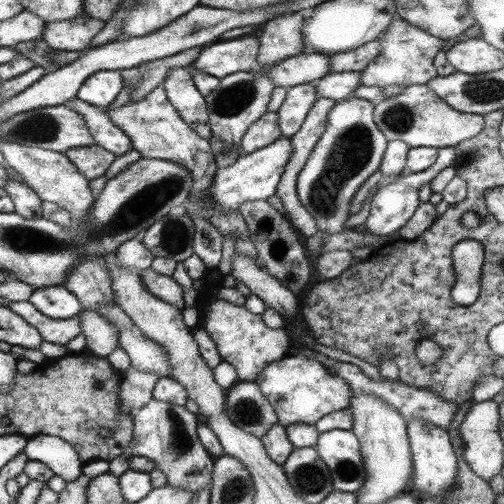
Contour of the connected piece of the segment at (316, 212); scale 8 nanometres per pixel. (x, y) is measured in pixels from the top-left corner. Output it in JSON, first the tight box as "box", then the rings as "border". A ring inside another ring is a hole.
{"box":[296,96,387,233],"border":[[[353,96],[337,101],[327,113],[325,130],[298,172],[296,193],[303,208],[315,219],[319,231],[339,233],[349,212],[349,200],[375,170],[387,141],[373,122],[375,103]]]}

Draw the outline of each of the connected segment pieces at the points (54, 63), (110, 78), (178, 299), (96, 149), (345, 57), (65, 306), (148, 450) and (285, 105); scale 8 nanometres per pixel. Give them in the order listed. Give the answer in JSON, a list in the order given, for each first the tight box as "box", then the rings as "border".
[{"box":[13,37,81,74],"border":[[[41,37],[27,43],[20,43],[13,47],[14,52],[23,54],[31,59],[33,64],[43,68],[43,74],[47,74],[69,64],[81,55],[81,52],[64,52],[52,50]]]},{"box":[74,70,123,107],"border":[[[102,70],[91,73],[76,91],[74,96],[87,104],[96,107],[107,107],[123,87],[119,71]]]},{"box":[139,267,185,312],"border":[[[149,267],[139,273],[139,279],[143,281],[145,289],[153,297],[161,299],[163,303],[175,305],[179,312],[185,307],[185,304],[183,304],[183,288],[171,277],[157,274],[157,272]]]},{"box":[64,144,117,181],"border":[[[95,144],[69,148],[64,152],[64,155],[87,181],[103,175],[113,159],[117,157]]]},{"box":[327,40,380,73],"border":[[[375,40],[351,51],[327,56],[327,60],[329,60],[329,73],[360,72],[379,55],[379,52],[380,45]]]},{"box":[27,285,81,319],"border":[[[63,285],[35,289],[27,301],[37,311],[51,319],[73,318],[81,311],[77,297],[67,291]]]},{"box":[107,399,214,492],"border":[[[152,399],[134,411],[131,418],[132,442],[119,456],[108,462],[107,473],[111,476],[121,476],[131,468],[131,459],[139,456],[149,460],[156,470],[163,472],[166,484],[171,488],[195,492],[211,484],[214,458],[211,458],[197,439],[197,418],[193,414],[176,404]]]},{"box":[276,83,317,138],"border":[[[313,83],[288,87],[283,103],[276,110],[281,137],[289,138],[299,130],[307,111],[316,98],[317,94],[315,94]]]}]

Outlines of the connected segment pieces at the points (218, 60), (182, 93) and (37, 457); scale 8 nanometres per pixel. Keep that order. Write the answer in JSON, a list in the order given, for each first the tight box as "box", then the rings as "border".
[{"box":[192,34,258,79],"border":[[[253,34],[232,40],[217,40],[203,47],[192,61],[193,68],[218,79],[234,72],[258,70],[258,38]]]},{"box":[162,67,211,139],"border":[[[186,67],[171,68],[162,82],[166,98],[173,105],[183,122],[203,139],[209,139],[211,130],[205,108],[204,96],[193,84]]]},{"box":[22,434,83,482],"border":[[[39,434],[28,438],[22,453],[27,457],[27,461],[45,464],[65,482],[71,482],[74,477],[82,474],[83,464],[78,460],[77,452],[57,436]]]}]

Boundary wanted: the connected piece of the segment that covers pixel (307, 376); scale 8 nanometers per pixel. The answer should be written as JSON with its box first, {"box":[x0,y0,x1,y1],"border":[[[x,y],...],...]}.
{"box":[254,354,352,426],"border":[[[287,354],[267,364],[257,376],[254,384],[275,412],[278,426],[289,424],[315,425],[323,416],[348,408],[352,396],[350,386],[337,375],[329,373],[315,358],[301,354]]]}

